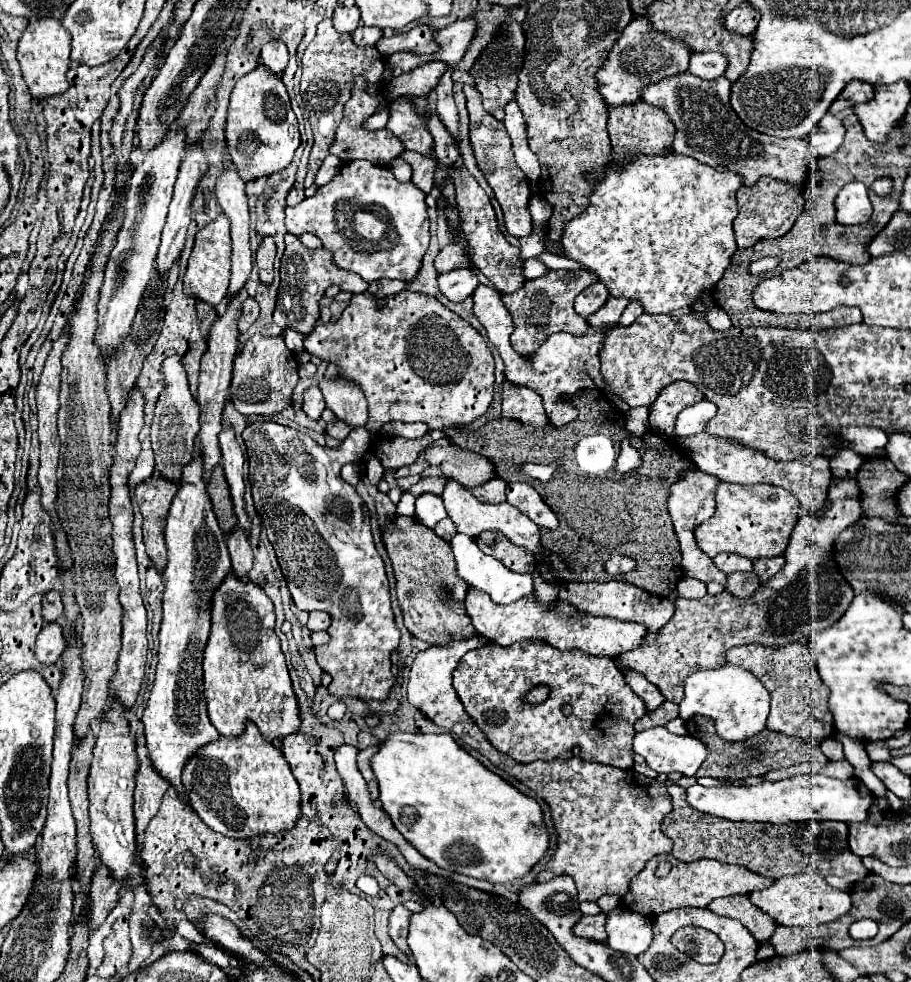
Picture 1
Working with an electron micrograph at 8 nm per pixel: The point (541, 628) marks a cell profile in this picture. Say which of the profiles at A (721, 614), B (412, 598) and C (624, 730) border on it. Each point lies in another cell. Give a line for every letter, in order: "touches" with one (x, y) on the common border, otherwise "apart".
A: touches (632, 648)
B: touches (468, 614)
C: touches (552, 647)

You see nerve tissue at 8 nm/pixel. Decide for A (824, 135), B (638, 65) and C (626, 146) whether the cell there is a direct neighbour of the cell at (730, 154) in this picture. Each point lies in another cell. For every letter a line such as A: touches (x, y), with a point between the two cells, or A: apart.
A: touches (810, 147)
B: touches (658, 80)
C: touches (669, 118)

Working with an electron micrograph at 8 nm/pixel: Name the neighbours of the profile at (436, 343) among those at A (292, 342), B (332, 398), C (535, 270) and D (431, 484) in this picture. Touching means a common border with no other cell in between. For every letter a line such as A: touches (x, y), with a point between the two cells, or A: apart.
A: touches (303, 342)
B: touches (363, 394)
C: apart
D: apart

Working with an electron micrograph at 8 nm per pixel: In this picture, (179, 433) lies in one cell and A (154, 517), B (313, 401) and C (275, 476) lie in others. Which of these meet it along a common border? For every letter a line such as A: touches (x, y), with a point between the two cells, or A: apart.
A: touches (165, 479)
B: apart
C: apart

